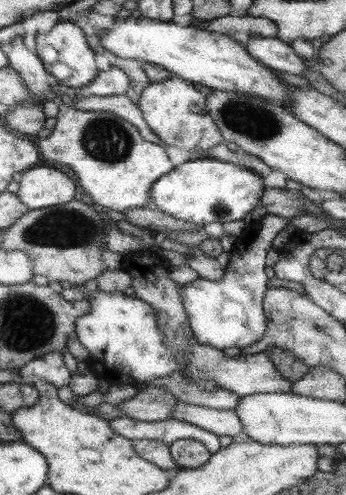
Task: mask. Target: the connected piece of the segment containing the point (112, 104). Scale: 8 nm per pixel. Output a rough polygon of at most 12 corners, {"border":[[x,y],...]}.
{"border":[[124,94],[74,100],[80,111],[104,111],[131,122],[146,141],[160,144],[137,104]]}

